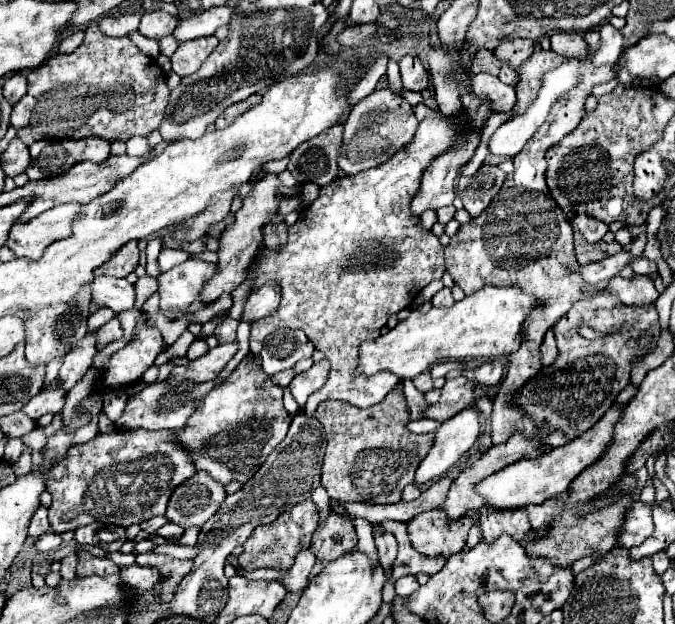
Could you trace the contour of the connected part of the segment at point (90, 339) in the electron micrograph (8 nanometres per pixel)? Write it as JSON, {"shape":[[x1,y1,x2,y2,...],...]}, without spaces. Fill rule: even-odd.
{"shape":[[88,332,86,338,78,340,78,346,74,346,74,350,70,350,64,356,64,364,58,374,58,380,62,382,60,388,70,390,86,374,94,356,96,356,96,332]]}

